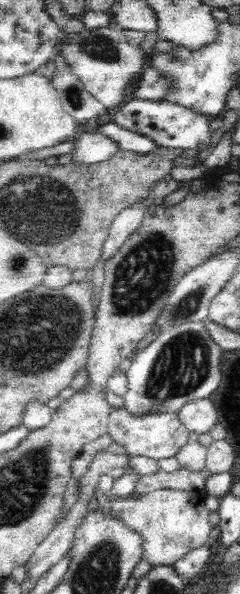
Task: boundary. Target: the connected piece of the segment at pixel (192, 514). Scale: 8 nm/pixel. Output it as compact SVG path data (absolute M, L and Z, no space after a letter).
M156 490L142 496L114 498L108 496L112 514L120 514L124 522L138 530L144 536L144 560L154 568L166 566L172 568L180 558L190 554L192 550L202 550L204 546L212 546L208 534L210 526L210 510L204 506L204 494L200 492L180 492L180 490Z

